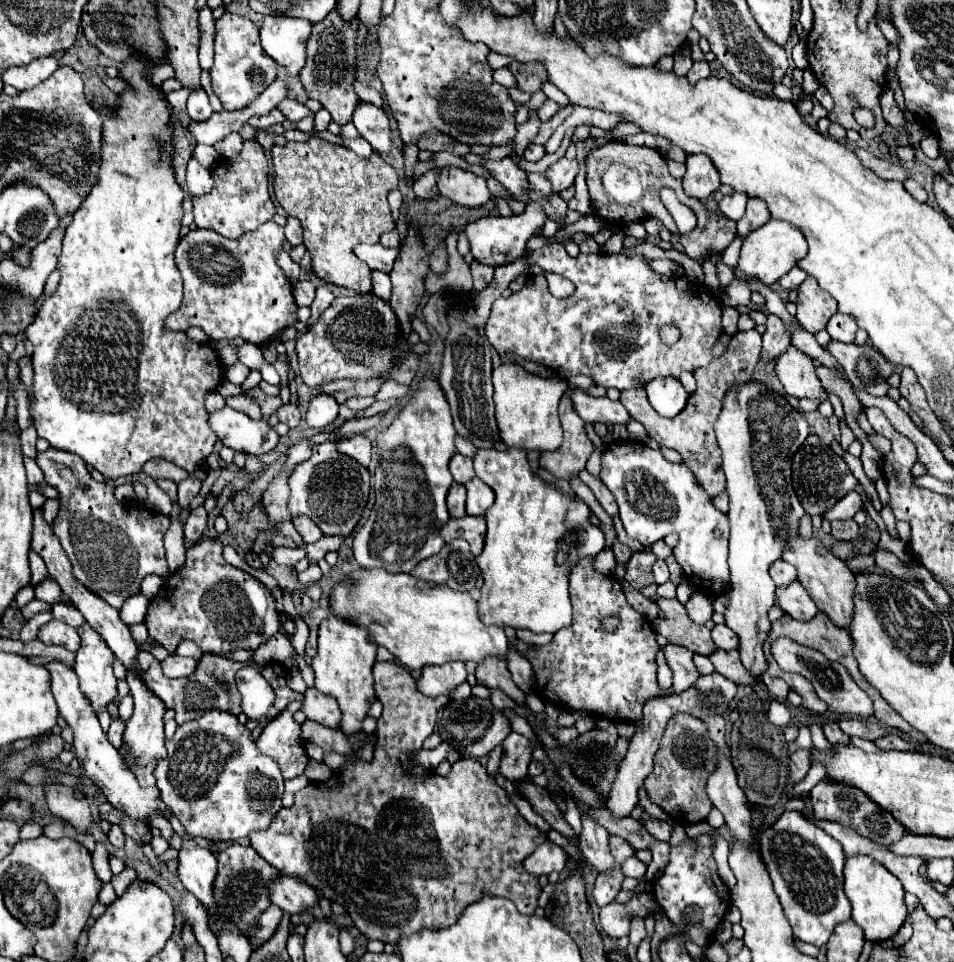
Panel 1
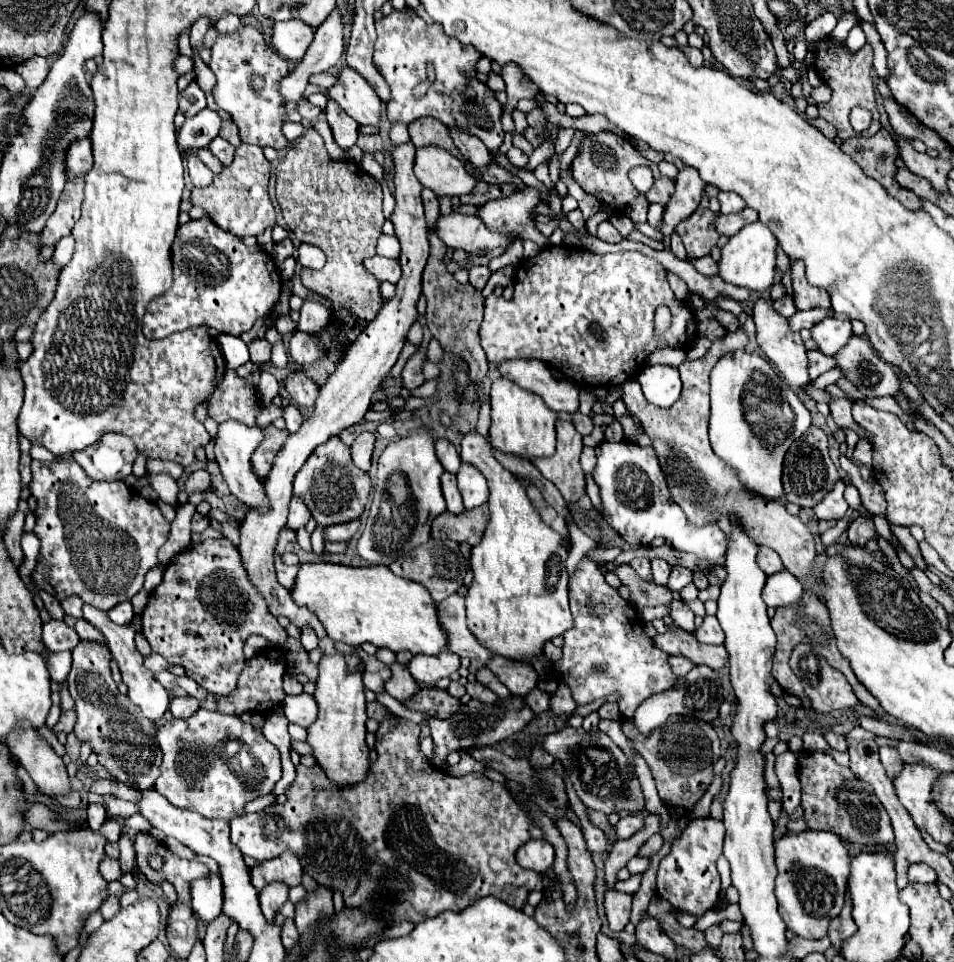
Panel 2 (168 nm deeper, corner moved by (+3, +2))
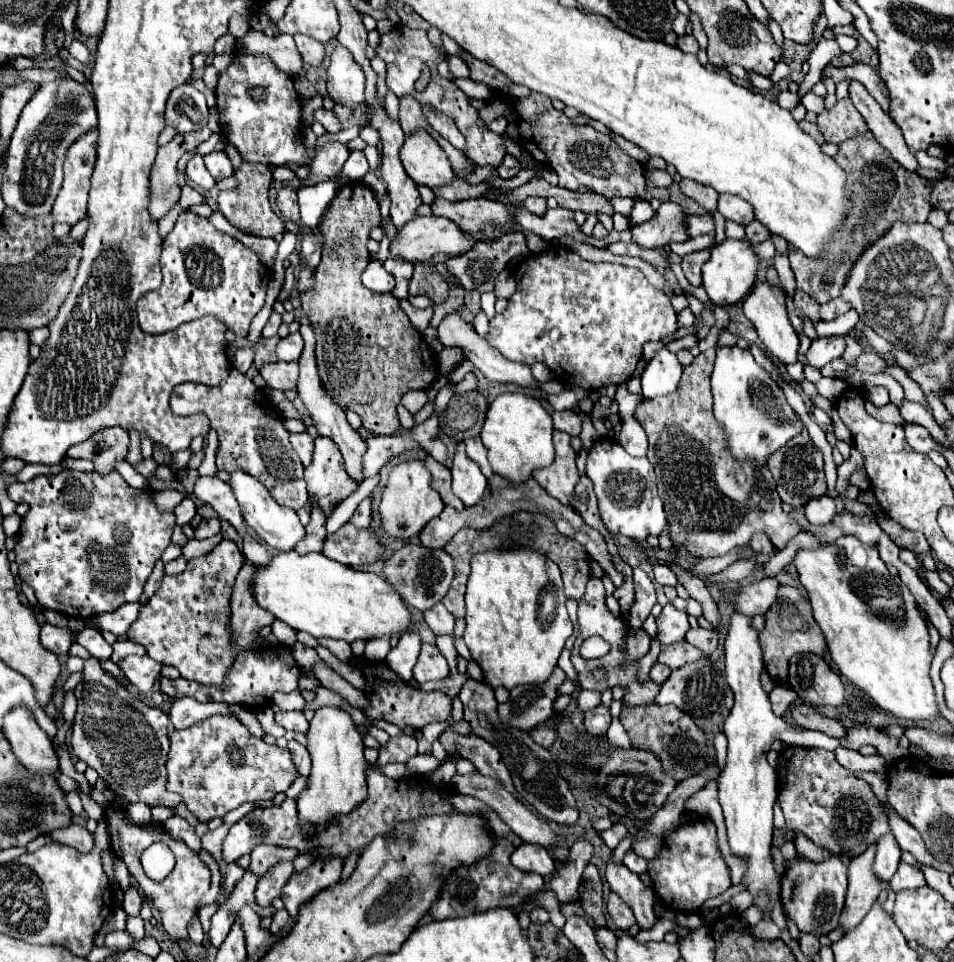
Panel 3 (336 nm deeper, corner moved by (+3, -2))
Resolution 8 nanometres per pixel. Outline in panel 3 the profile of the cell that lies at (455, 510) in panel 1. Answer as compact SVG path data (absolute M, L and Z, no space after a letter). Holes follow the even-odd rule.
M428 456L424 464L426 464L426 468L428 468L430 476L432 476L432 488L434 488L436 492L440 492L442 502L448 504L448 506L452 506L452 508L456 508L456 510L462 510L462 508L464 508L462 500L456 498L454 492L452 492L452 488L450 488L450 480L452 480L452 478L450 478L450 470L448 470L444 464L436 462L432 456Z

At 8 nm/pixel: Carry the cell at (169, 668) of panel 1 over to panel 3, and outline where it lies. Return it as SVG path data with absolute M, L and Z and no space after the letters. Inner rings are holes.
M126 656L118 662L118 666L140 692L148 692L154 686L162 668L162 664L154 662L150 656Z

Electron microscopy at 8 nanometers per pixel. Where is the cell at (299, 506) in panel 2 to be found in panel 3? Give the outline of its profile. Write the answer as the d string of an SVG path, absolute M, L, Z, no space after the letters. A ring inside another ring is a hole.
M232 370L226 382L220 386L204 386L204 384L178 384L172 390L170 406L174 414L186 416L204 412L210 418L210 428L218 432L218 452L216 466L218 470L236 472L242 470L258 478L272 498L280 506L302 508L308 502L308 490L304 482L304 466L290 444L290 432L284 428L284 418L270 404L268 396L254 386L238 370Z

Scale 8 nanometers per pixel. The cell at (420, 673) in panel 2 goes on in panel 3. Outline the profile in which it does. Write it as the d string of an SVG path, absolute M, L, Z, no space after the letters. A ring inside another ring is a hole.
M424 644L414 666L414 680L420 684L428 680L442 680L448 676L448 672L448 662L440 650L434 644Z

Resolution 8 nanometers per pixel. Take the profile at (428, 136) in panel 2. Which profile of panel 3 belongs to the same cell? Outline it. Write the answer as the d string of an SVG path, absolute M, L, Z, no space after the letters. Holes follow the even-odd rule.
M414 96L400 98L400 126L406 134L412 134L416 128L424 128L428 124L420 112L422 108Z

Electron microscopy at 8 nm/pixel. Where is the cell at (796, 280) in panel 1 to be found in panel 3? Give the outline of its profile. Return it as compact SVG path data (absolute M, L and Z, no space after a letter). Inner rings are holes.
M766 240L766 242L762 242L762 244L755 244L754 250L756 250L758 258L762 258L764 262L770 262L770 260L774 258L774 252L776 252L772 240Z

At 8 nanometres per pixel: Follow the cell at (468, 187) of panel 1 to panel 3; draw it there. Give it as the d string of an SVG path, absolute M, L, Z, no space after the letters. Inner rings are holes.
M416 130L406 136L400 148L400 160L406 174L416 184L436 188L454 178L450 160L426 130Z

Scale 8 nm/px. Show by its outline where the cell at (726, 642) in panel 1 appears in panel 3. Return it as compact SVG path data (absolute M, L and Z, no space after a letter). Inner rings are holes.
M702 628L688 630L684 640L688 644L696 646L698 650L702 650L706 656L710 656L716 650L716 646L718 646L718 634L716 634L716 630L702 630Z

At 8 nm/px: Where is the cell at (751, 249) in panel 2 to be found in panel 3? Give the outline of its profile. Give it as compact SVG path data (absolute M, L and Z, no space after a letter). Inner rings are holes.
M724 240L722 246L714 246L710 250L710 260L702 266L702 288L706 290L708 298L716 306L736 304L738 300L744 300L748 292L754 286L754 280L758 276L758 258L746 240Z

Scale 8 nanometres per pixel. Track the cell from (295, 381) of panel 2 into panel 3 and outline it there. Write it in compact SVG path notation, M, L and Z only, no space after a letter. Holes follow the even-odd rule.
M270 362L260 368L260 376L270 388L294 390L298 382L298 362Z

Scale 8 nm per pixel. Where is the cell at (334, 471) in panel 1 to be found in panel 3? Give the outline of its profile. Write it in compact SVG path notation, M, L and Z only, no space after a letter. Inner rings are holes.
M324 436L316 438L314 458L306 468L306 484L308 492L318 498L326 516L330 516L332 508L358 488L358 482L354 482L342 466L342 454L336 442Z

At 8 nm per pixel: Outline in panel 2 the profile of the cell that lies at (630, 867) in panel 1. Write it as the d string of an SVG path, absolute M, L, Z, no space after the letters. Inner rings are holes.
M634 856L626 868L630 870L630 874L644 874L646 872L646 866L648 866L648 858L640 858L640 856Z

